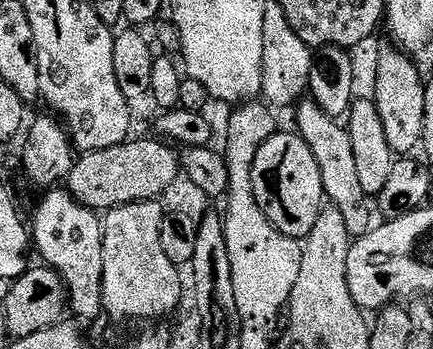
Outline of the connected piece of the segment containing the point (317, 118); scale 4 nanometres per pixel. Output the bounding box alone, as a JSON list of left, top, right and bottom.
[294,99,373,238]

